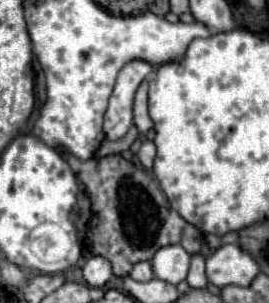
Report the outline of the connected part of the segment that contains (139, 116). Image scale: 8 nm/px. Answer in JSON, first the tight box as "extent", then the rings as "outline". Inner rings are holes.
{"extent":[134,80,154,134],"outline":[[[146,80],[138,86],[134,96],[134,124],[142,134],[146,134],[154,126],[154,122],[148,116],[148,82]]]}

